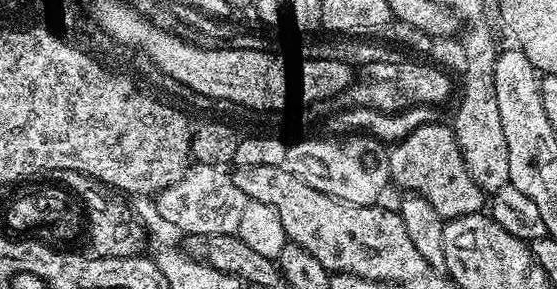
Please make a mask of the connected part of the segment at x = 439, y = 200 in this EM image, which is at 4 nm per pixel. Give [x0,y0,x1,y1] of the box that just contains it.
[388,123,486,220]

